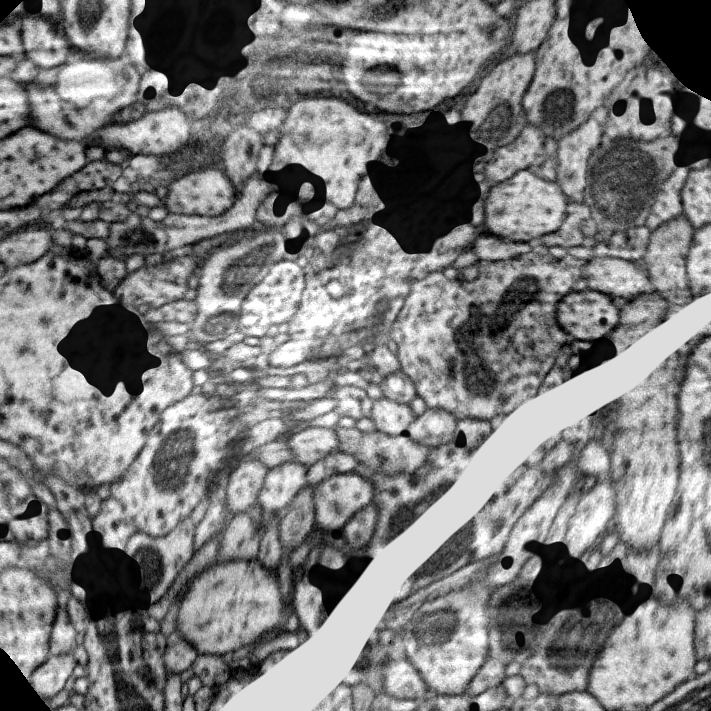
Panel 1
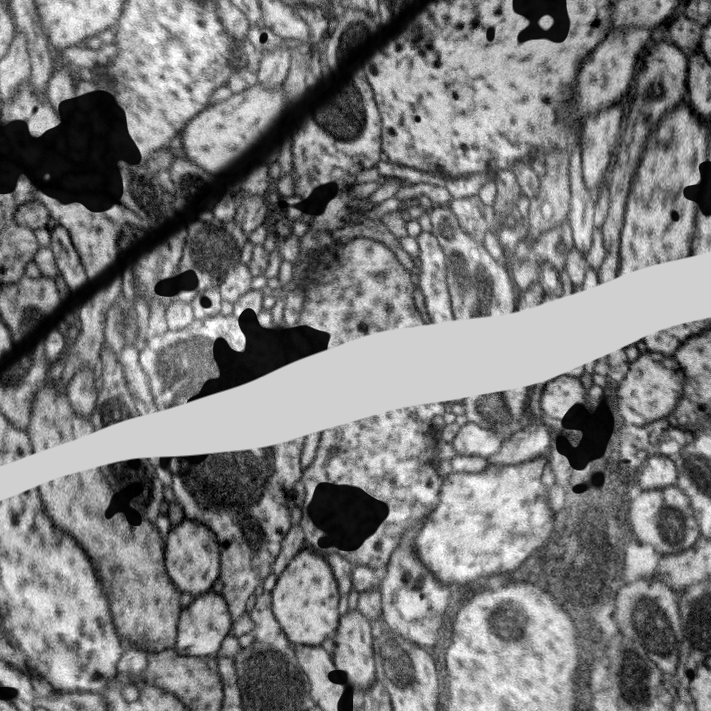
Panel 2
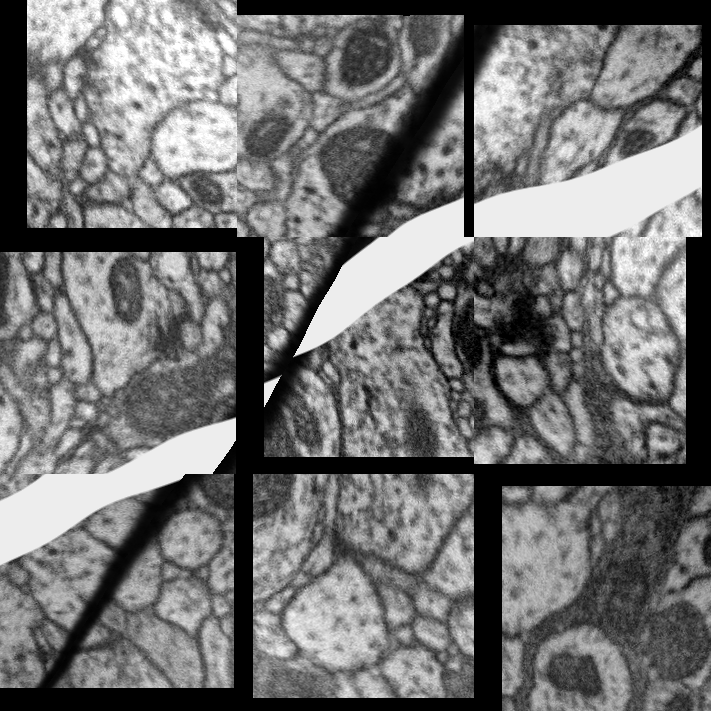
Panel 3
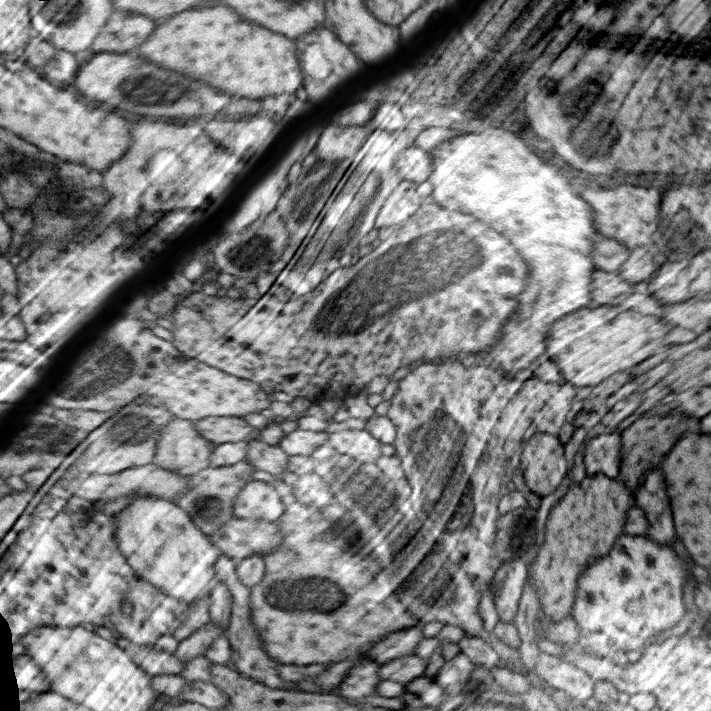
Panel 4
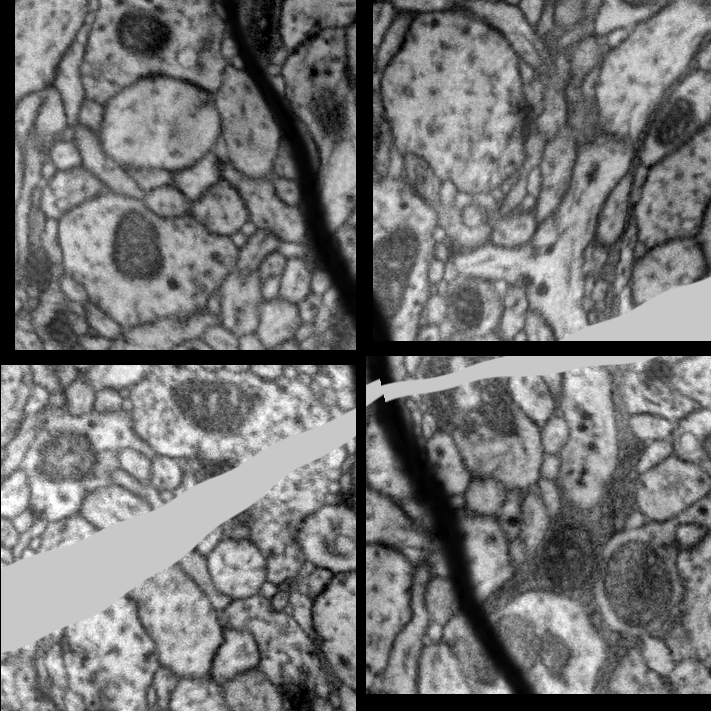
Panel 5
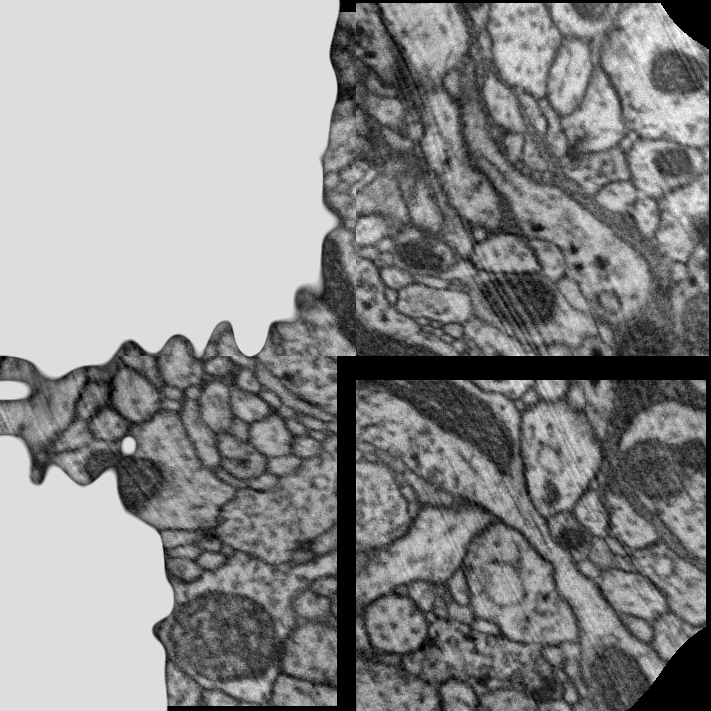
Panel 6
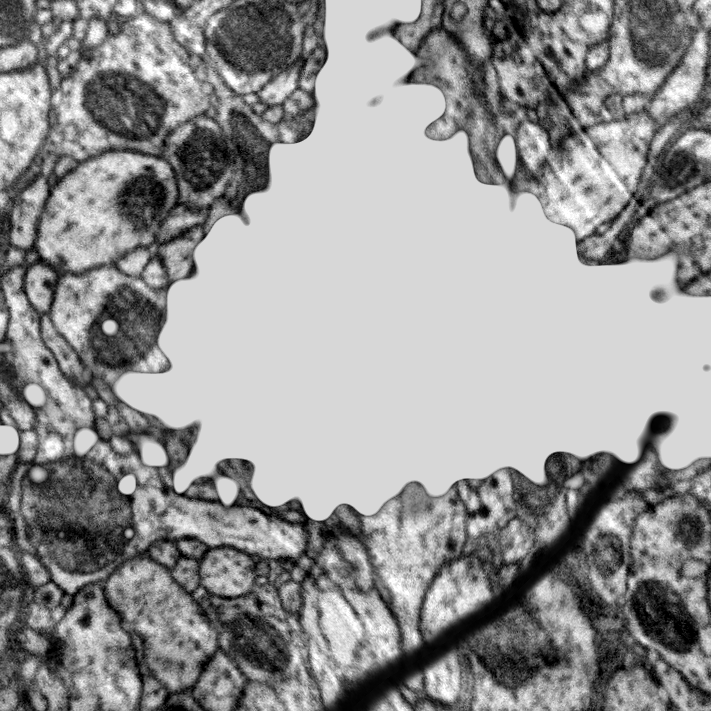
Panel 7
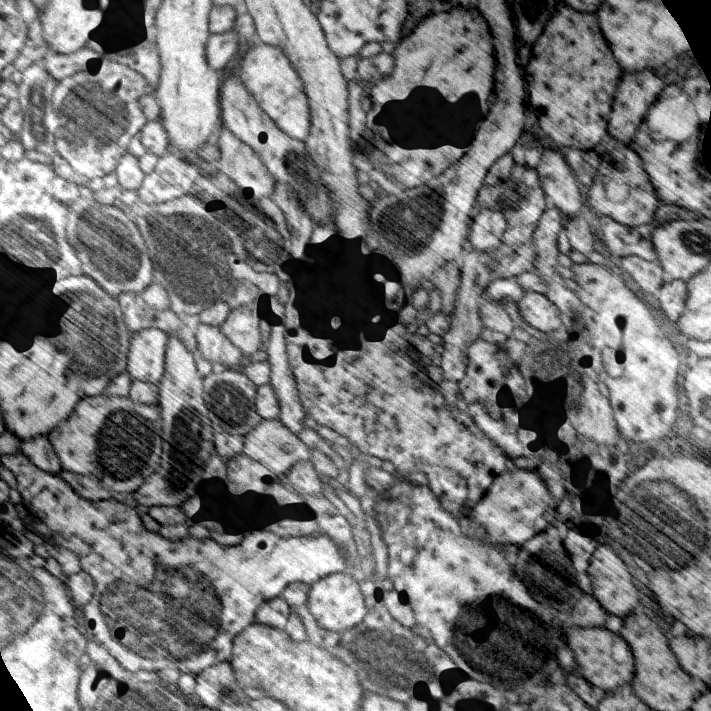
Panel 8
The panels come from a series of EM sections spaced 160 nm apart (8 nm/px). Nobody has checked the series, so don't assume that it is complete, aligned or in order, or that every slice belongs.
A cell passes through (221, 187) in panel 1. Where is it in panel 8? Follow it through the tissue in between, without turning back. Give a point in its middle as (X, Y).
(537, 310)

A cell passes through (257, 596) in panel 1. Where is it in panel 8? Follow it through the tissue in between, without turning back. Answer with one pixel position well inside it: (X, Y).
(69, 340)

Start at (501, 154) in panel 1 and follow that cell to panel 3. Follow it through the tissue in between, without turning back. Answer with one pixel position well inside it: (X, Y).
(417, 677)

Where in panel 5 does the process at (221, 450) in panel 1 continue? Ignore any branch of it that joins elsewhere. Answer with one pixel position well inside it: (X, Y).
(315, 81)

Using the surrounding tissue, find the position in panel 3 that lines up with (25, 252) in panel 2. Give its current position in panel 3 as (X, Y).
(19, 301)

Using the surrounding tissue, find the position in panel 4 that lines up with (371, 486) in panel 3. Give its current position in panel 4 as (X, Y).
(455, 309)

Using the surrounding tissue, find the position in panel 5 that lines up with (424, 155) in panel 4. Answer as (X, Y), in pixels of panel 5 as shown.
(501, 483)

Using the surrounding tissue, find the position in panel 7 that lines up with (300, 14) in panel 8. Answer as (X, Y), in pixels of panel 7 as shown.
(479, 32)

